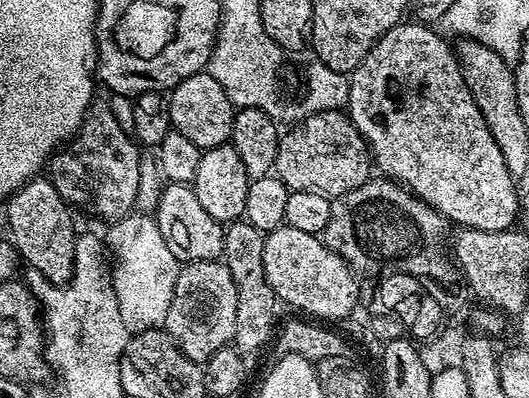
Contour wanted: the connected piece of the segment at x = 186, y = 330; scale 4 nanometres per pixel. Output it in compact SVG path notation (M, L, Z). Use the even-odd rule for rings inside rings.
M189 262L180 269L177 284L173 288L173 300L169 304L169 312L165 329L167 335L185 352L189 360L200 364L209 361L213 352L222 346L234 343L237 328L237 286L233 284L233 276L229 276L229 268L222 262Z

